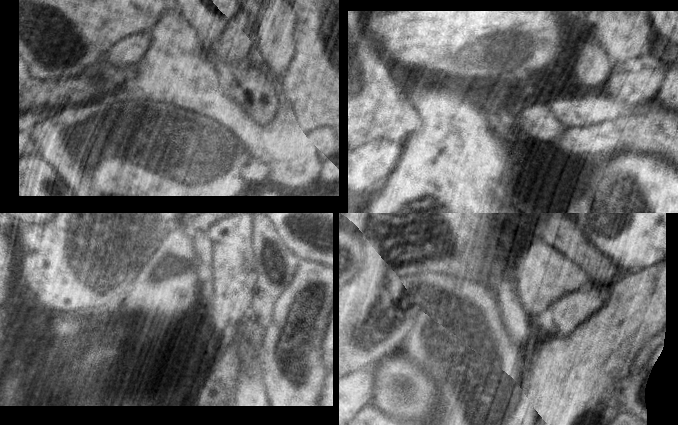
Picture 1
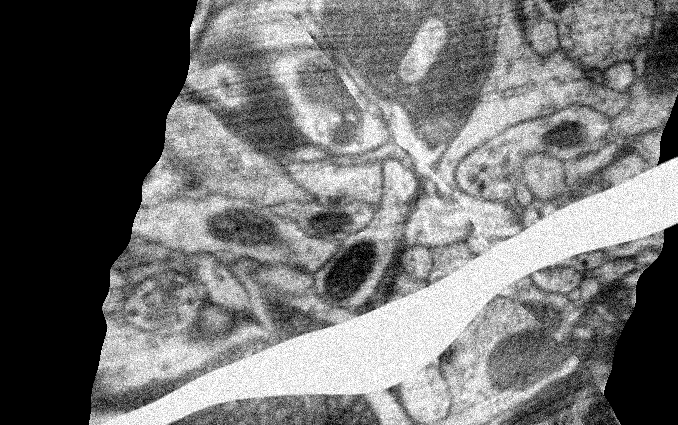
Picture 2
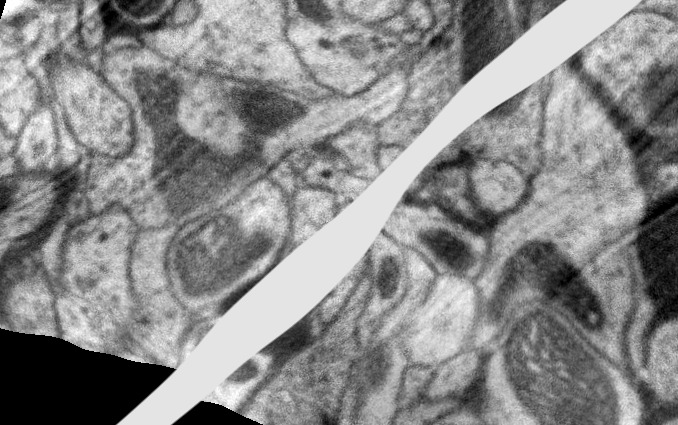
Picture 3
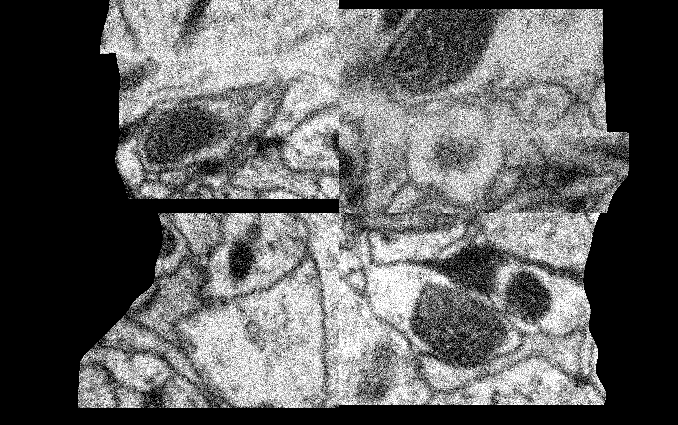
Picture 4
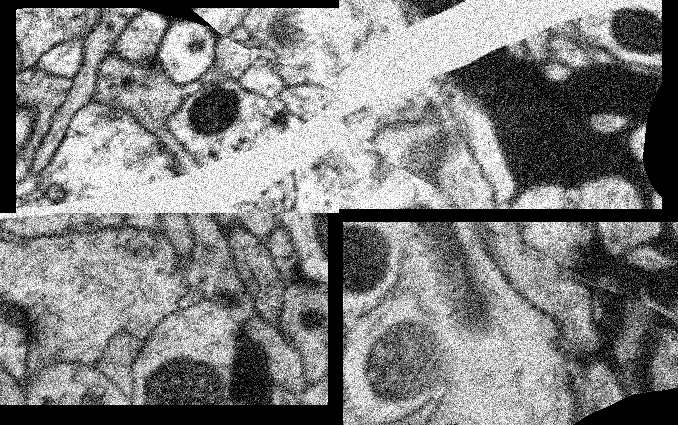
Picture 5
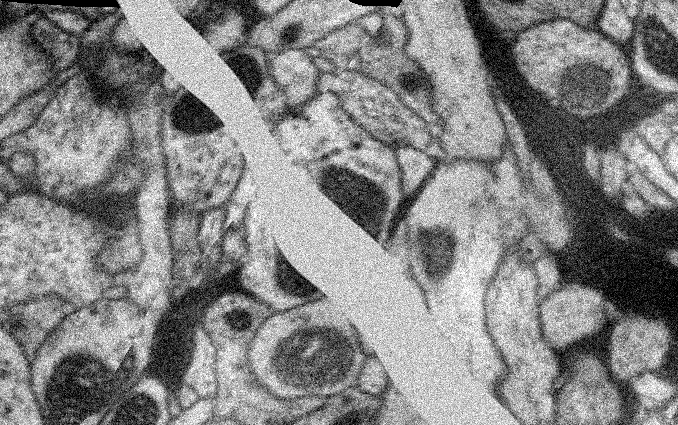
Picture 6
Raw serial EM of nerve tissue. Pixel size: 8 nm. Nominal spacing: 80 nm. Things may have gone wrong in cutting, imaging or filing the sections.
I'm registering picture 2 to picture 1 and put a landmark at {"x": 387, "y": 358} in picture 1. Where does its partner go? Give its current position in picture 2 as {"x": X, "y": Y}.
{"x": 245, "y": 312}

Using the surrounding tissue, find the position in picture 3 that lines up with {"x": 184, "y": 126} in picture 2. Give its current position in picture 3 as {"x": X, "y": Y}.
{"x": 269, "y": 417}

